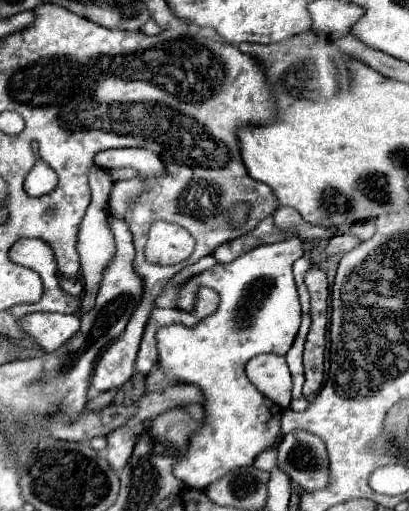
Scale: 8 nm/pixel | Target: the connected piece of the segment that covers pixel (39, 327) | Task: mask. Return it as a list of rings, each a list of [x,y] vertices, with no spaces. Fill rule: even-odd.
[[[31,313],[23,317],[21,327],[41,349],[55,351],[77,333],[79,317],[63,313]]]

